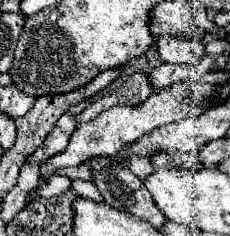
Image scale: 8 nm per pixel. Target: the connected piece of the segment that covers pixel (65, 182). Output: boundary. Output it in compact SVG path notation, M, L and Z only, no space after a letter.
M55 174L53 178L49 178L49 182L45 186L41 186L41 198L51 198L51 196L59 196L63 192L67 192L71 188L71 180L67 176L59 176Z

